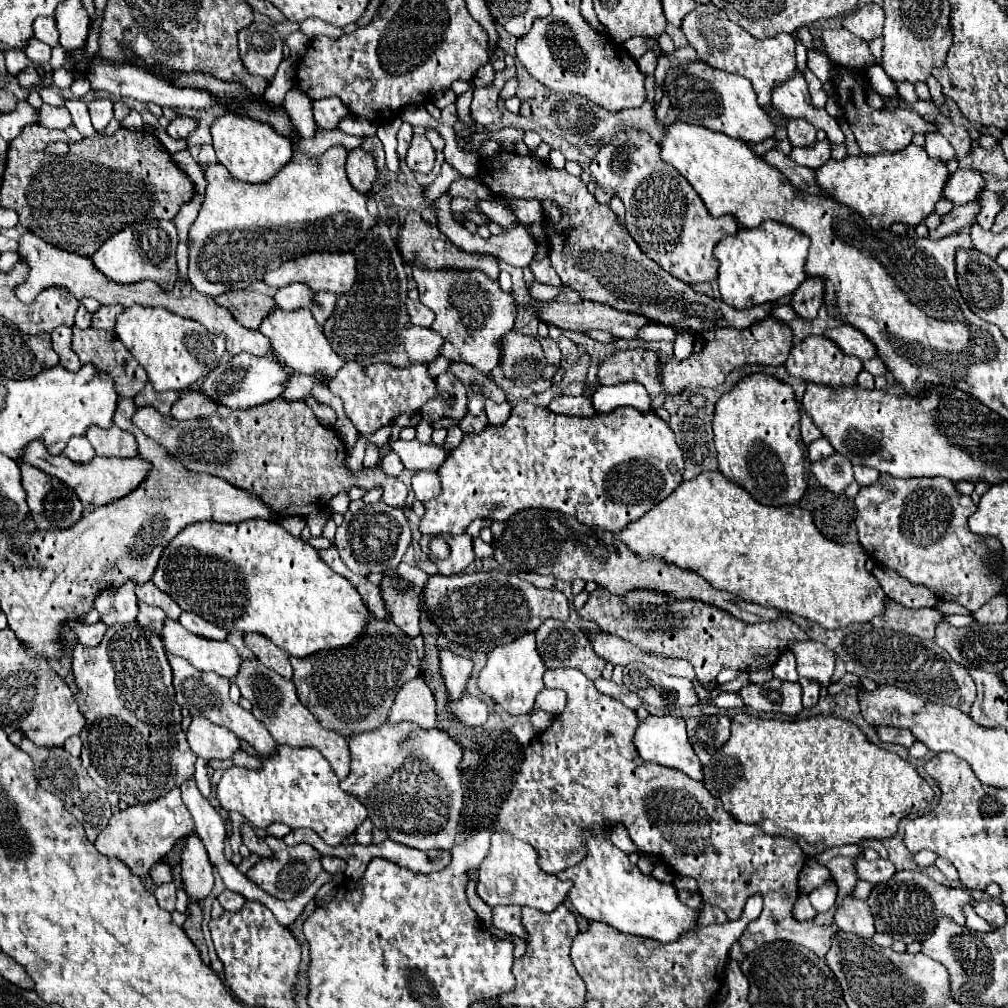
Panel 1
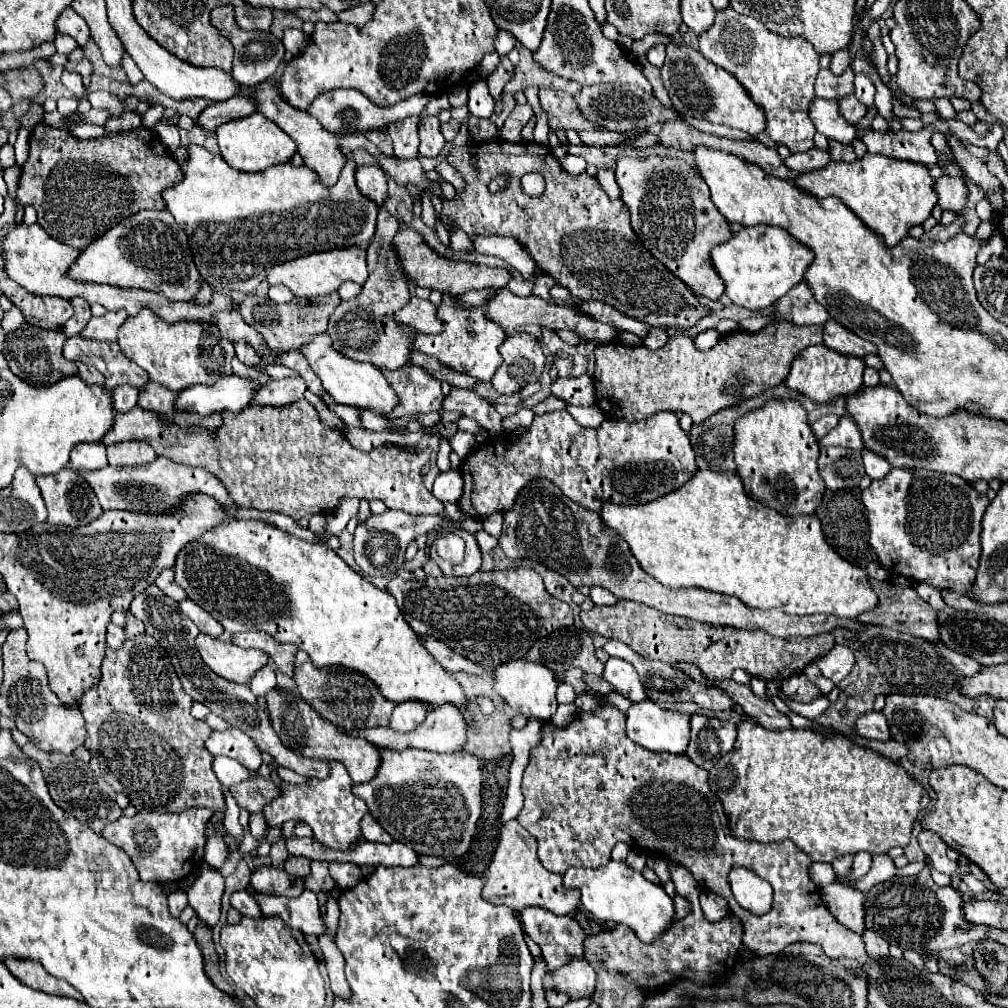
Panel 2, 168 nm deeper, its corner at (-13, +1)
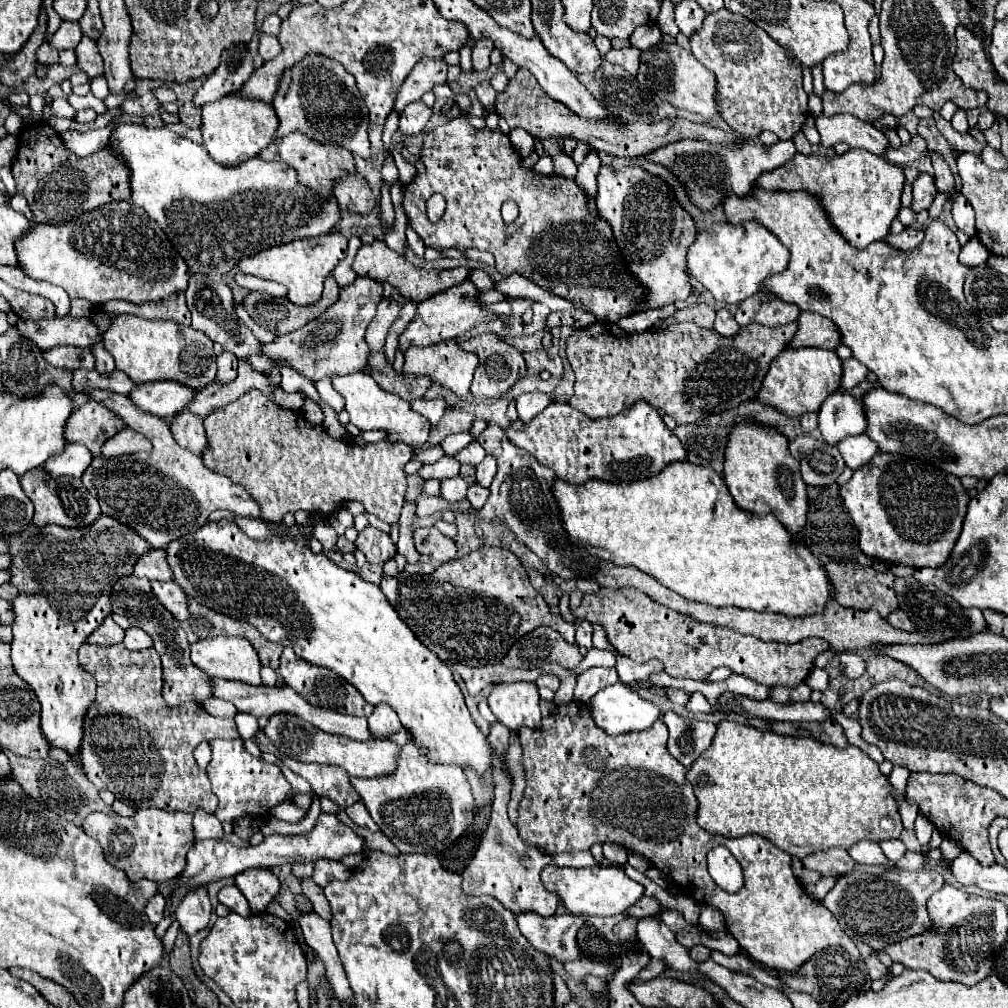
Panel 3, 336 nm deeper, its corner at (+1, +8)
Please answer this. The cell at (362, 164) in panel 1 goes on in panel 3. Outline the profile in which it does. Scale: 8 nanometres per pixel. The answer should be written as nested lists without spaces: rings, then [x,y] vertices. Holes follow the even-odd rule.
[[[350,174],[338,180],[334,196],[338,200],[340,210],[348,210],[352,214],[368,214],[376,206],[376,198],[368,182],[360,174]]]

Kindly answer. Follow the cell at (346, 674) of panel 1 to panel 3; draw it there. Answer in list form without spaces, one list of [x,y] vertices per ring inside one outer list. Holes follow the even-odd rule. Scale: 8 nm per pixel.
[[[284,648],[278,674],[284,678],[286,686],[296,690],[312,706],[328,708],[328,710],[334,710],[334,712],[340,712],[340,714],[350,714],[350,716],[370,716],[372,714],[374,706],[368,704],[366,700],[362,700],[362,694],[352,684],[346,684],[346,680],[342,680],[338,674],[330,672],[328,668],[320,668],[320,666],[314,666],[306,660],[298,658],[292,648]]]

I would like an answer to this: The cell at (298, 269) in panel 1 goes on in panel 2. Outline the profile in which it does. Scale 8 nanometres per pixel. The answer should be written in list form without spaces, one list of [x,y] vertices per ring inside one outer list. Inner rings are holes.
[[[346,247],[346,249],[334,249],[334,251],[322,251],[322,253],[312,253],[306,257],[298,257],[294,261],[286,261],[276,265],[268,273],[268,283],[270,285],[286,285],[292,289],[296,297],[320,297],[336,291],[344,281],[354,281],[358,285],[364,283],[368,277],[368,267],[366,267],[366,251],[360,247]]]

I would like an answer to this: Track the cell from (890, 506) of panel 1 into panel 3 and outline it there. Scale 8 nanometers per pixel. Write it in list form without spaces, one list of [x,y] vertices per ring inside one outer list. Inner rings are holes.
[[[878,452],[840,486],[842,504],[858,530],[860,550],[876,560],[914,568],[942,566],[962,530],[970,496],[954,474],[912,464],[900,454]]]

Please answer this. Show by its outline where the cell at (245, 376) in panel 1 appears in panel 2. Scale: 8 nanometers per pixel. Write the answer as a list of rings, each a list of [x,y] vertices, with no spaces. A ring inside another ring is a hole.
[[[226,375],[214,385],[194,385],[180,393],[176,399],[176,409],[196,411],[200,415],[210,415],[216,411],[240,413],[250,407],[258,393],[258,381],[240,375]]]

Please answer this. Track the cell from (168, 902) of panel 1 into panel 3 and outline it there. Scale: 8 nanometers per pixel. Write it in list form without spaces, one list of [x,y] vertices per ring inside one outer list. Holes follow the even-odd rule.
[[[154,894],[154,896],[148,900],[144,912],[146,912],[146,916],[148,916],[148,920],[150,920],[152,924],[158,924],[158,922],[164,918],[164,908],[166,908],[166,898],[164,898],[162,894]]]

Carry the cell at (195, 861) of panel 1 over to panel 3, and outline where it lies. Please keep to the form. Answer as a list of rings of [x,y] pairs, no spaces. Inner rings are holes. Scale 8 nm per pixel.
[[[198,888],[198,892],[188,892],[178,910],[176,910],[176,920],[180,924],[180,930],[186,932],[188,936],[204,930],[210,920],[210,898],[206,888]]]

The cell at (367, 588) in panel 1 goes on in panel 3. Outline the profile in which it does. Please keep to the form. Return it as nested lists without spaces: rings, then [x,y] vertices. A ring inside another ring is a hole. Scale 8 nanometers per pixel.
[[[480,546],[462,558],[444,562],[432,574],[416,576],[400,572],[396,578],[384,578],[380,588],[386,594],[388,602],[394,606],[394,610],[398,612],[398,616],[404,620],[404,624],[416,634],[416,638],[444,662],[462,662],[466,666],[500,664],[510,646],[520,636],[528,634],[538,626],[550,626],[556,632],[560,632],[560,636],[566,642],[570,644],[576,642],[574,626],[566,624],[564,618],[550,614],[544,598],[528,582],[526,570],[522,568],[520,560],[506,548]]]

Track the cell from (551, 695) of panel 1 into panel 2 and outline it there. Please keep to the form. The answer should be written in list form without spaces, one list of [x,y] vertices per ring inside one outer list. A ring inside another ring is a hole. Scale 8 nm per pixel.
[[[560,683],[558,691],[556,691],[556,699],[558,699],[558,703],[574,703],[576,693],[574,693],[574,689],[570,685]]]

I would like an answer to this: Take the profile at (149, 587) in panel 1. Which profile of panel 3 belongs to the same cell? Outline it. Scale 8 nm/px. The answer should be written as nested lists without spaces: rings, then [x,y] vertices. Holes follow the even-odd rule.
[[[150,548],[146,554],[142,554],[136,560],[134,574],[138,574],[140,578],[148,578],[150,582],[152,580],[162,580],[162,582],[172,580],[172,572],[170,572],[170,566],[166,560],[166,550]]]

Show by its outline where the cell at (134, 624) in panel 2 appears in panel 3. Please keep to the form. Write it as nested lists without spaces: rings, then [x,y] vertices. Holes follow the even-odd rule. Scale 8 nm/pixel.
[[[130,628],[126,630],[126,636],[124,636],[124,646],[128,650],[144,650],[144,648],[152,648],[152,640],[146,632],[142,632],[140,628]]]

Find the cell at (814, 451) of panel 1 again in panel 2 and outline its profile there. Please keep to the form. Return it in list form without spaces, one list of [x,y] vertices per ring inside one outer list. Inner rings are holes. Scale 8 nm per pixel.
[[[844,415],[838,423],[836,429],[832,429],[824,439],[820,439],[820,447],[852,447],[852,449],[862,449],[862,439],[860,439],[860,431],[856,427],[856,423]]]

